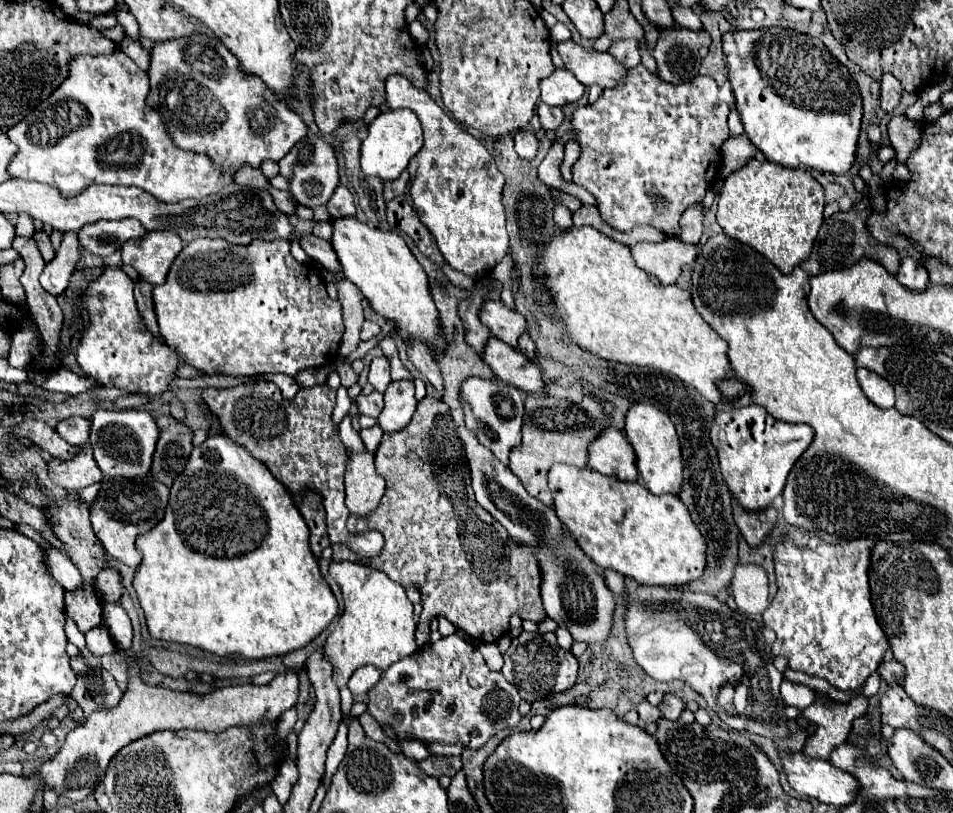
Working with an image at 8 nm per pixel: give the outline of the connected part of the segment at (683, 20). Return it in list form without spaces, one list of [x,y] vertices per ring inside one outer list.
[[[674,7],[674,21],[678,23],[678,25],[686,25],[686,27],[690,27],[690,29],[700,29],[702,27],[702,23],[700,23],[700,17],[692,11],[692,9],[682,9],[682,7]]]

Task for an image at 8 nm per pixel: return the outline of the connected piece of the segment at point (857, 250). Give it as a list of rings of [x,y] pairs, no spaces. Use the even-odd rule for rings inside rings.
[[[862,199],[862,201],[856,201],[850,211],[840,211],[840,213],[828,217],[828,219],[824,219],[824,223],[818,231],[818,237],[814,241],[814,249],[812,249],[808,261],[804,261],[800,267],[808,275],[820,275],[820,273],[826,273],[826,271],[846,269],[846,267],[854,265],[858,259],[866,257],[866,259],[874,259],[876,263],[880,263],[890,275],[896,275],[898,267],[900,267],[900,257],[898,257],[896,249],[878,243],[870,235],[870,231],[866,229],[866,219],[868,219],[870,211],[872,211],[870,201]]]

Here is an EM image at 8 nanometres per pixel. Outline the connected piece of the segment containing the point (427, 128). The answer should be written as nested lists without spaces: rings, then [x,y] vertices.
[[[402,75],[386,79],[386,103],[390,109],[410,109],[422,123],[424,145],[410,159],[409,194],[420,221],[436,237],[448,265],[474,281],[486,277],[508,253],[508,233],[502,207],[504,175],[496,169],[488,149],[452,121],[434,99],[416,89]]]

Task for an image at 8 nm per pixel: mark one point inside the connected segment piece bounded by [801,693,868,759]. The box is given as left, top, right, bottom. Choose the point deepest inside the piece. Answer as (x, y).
(833, 720)

